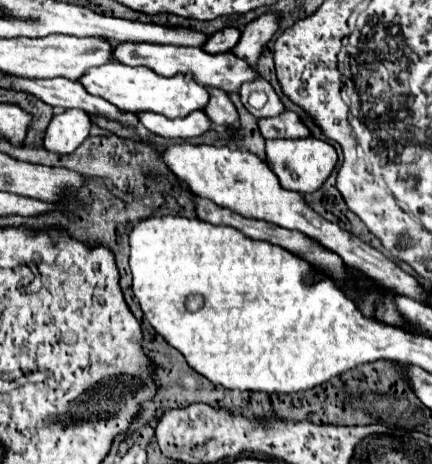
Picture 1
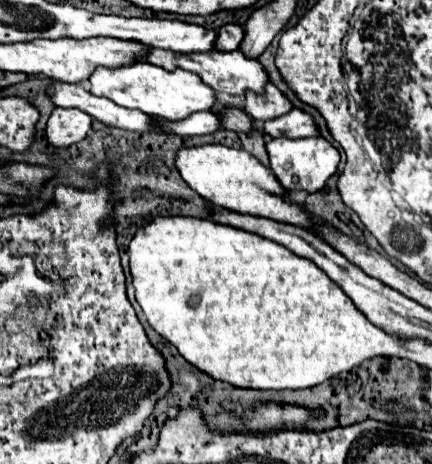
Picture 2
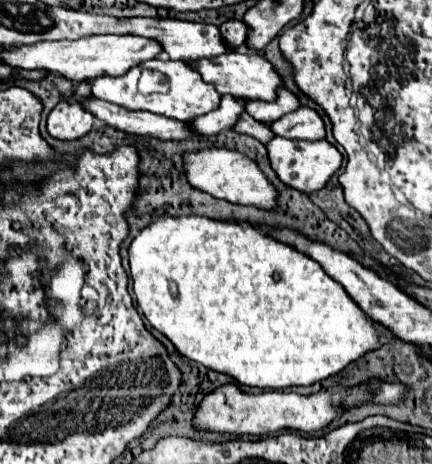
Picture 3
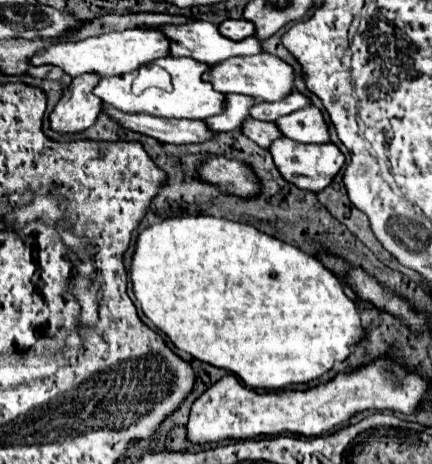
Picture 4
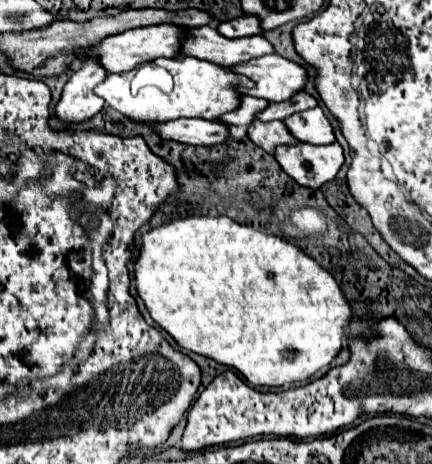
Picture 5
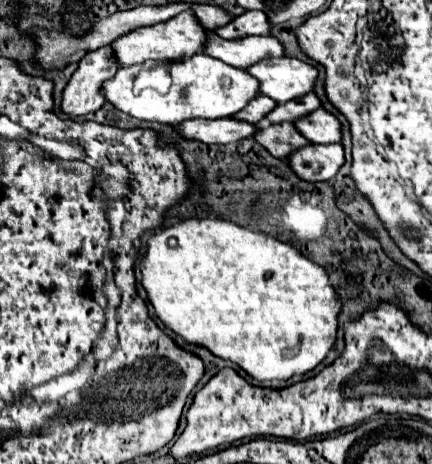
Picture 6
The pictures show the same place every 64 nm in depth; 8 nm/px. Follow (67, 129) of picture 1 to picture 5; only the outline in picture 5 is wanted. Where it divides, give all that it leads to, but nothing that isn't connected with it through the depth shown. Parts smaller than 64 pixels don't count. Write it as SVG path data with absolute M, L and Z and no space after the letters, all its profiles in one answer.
M84 62L84 66L76 70L64 86L62 98L54 110L56 118L66 124L82 124L94 118L102 110L104 100L100 100L92 90L106 78L106 74L108 72L104 72L98 62Z

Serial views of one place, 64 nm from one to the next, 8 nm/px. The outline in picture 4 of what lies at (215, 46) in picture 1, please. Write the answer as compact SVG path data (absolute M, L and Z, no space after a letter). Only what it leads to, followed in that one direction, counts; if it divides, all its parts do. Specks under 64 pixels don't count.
M224 20L220 24L220 32L230 40L244 40L254 34L254 26L248 20Z

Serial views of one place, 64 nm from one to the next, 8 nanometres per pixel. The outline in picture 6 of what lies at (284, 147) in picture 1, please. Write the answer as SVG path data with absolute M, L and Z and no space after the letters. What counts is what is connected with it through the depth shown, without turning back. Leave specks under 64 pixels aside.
M306 144L298 150L294 150L288 156L288 166L300 180L306 182L324 182L336 176L340 166L344 164L344 148L342 144Z

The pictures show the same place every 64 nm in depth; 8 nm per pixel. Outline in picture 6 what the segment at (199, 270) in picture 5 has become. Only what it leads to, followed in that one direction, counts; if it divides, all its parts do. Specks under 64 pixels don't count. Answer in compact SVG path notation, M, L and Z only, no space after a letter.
M190 218L190 220L178 222L174 226L168 226L168 228L162 228L158 232L154 232L150 236L148 244L146 244L146 254L144 254L144 260L140 264L140 272L142 272L142 286L144 286L146 294L148 294L150 304L154 306L154 314L172 332L176 332L186 344L208 348L214 356L238 364L254 380L260 380L260 382L268 382L268 380L286 382L290 378L300 378L300 376L312 372L328 356L330 348L336 342L338 316L340 316L340 310L342 310L342 302L340 302L336 290L332 288L324 268L314 264L306 256L302 256L294 246L284 244L284 242L276 240L274 236L242 228L242 226L238 226L238 224L230 222L230 220L220 220L220 218L202 218L202 220L198 220L198 218Z

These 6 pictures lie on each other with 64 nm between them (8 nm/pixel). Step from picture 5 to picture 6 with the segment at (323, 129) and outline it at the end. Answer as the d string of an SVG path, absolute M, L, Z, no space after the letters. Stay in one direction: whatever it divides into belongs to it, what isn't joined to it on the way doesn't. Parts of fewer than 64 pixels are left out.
M322 106L316 112L310 112L308 116L296 120L294 126L308 142L314 144L340 142L340 122Z

